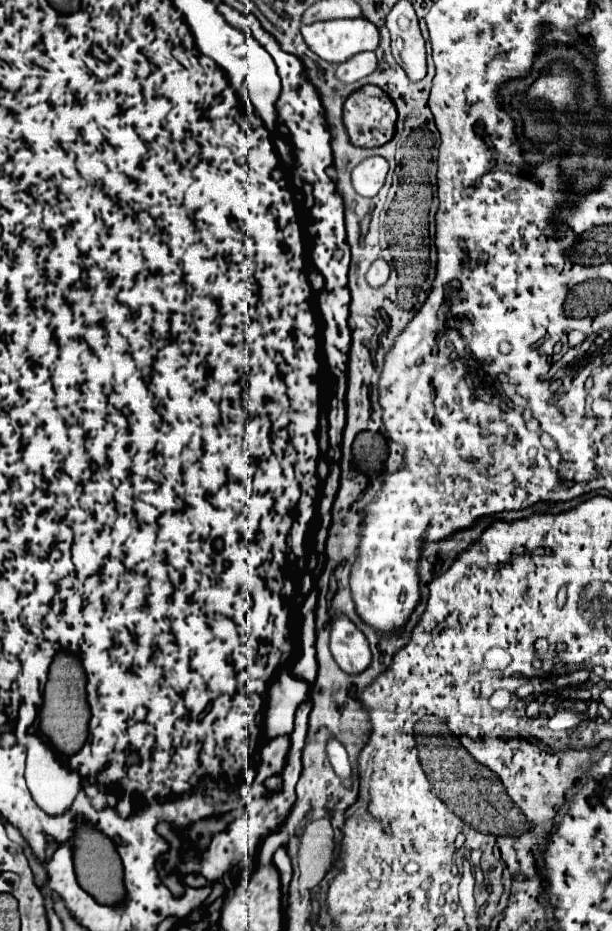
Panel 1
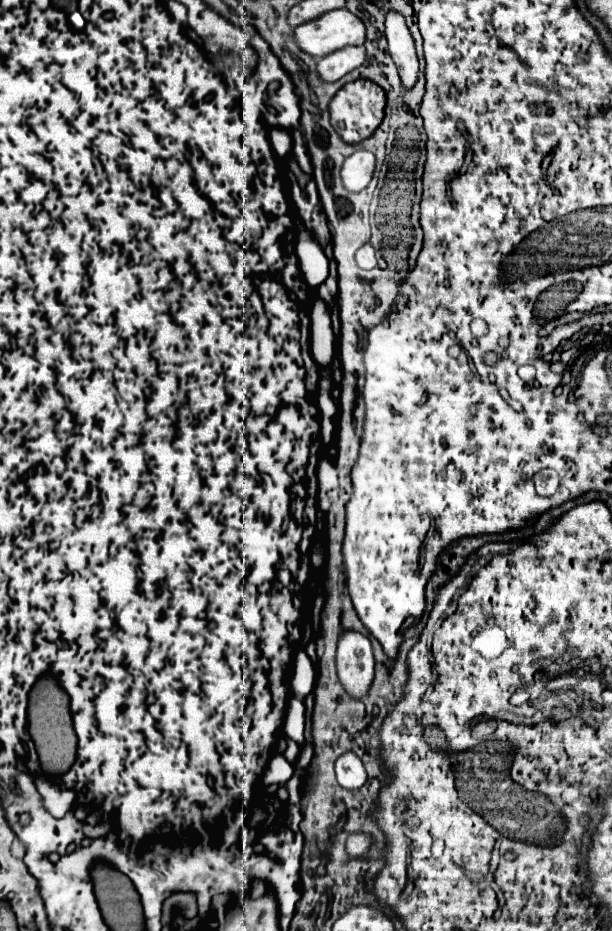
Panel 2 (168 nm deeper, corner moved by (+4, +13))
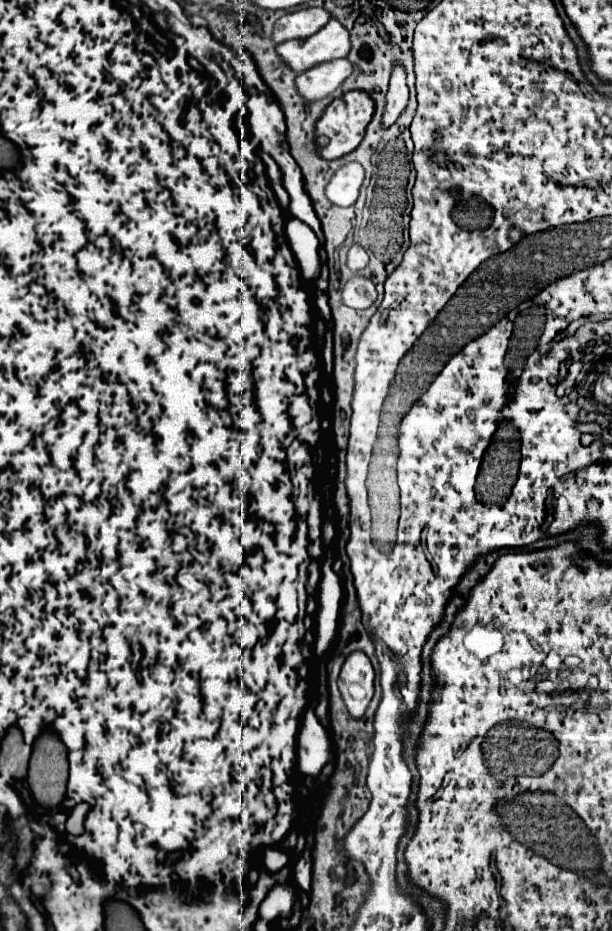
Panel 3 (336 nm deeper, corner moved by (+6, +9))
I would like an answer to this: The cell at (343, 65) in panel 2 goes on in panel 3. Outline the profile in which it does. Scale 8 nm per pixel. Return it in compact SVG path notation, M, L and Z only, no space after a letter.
M338 58L338 60L330 60L330 64L318 64L318 68L310 68L306 72L300 72L296 76L296 88L298 92L306 98L306 100L320 100L326 98L328 94L336 92L340 88L340 84L350 76L352 72L352 64L346 58Z

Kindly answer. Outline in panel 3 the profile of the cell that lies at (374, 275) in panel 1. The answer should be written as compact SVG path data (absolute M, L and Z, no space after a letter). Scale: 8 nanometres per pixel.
M354 244L348 252L348 268L354 270L354 272L360 272L360 270L366 268L366 264L368 264L366 250L360 244Z

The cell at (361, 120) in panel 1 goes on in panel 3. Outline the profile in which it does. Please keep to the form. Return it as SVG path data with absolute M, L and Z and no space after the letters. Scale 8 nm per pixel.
M350 90L350 92L344 92L340 98L334 98L316 124L320 156L334 160L334 158L340 158L340 156L352 152L362 142L366 126L372 120L372 114L374 114L374 100L370 98L368 92Z

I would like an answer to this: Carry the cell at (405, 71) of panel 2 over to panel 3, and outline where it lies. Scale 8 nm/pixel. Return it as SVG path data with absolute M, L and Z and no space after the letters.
M400 62L392 66L392 78L390 78L390 90L386 94L386 112L382 118L384 126L390 126L396 122L400 112L408 104L408 86L406 86L406 70Z

